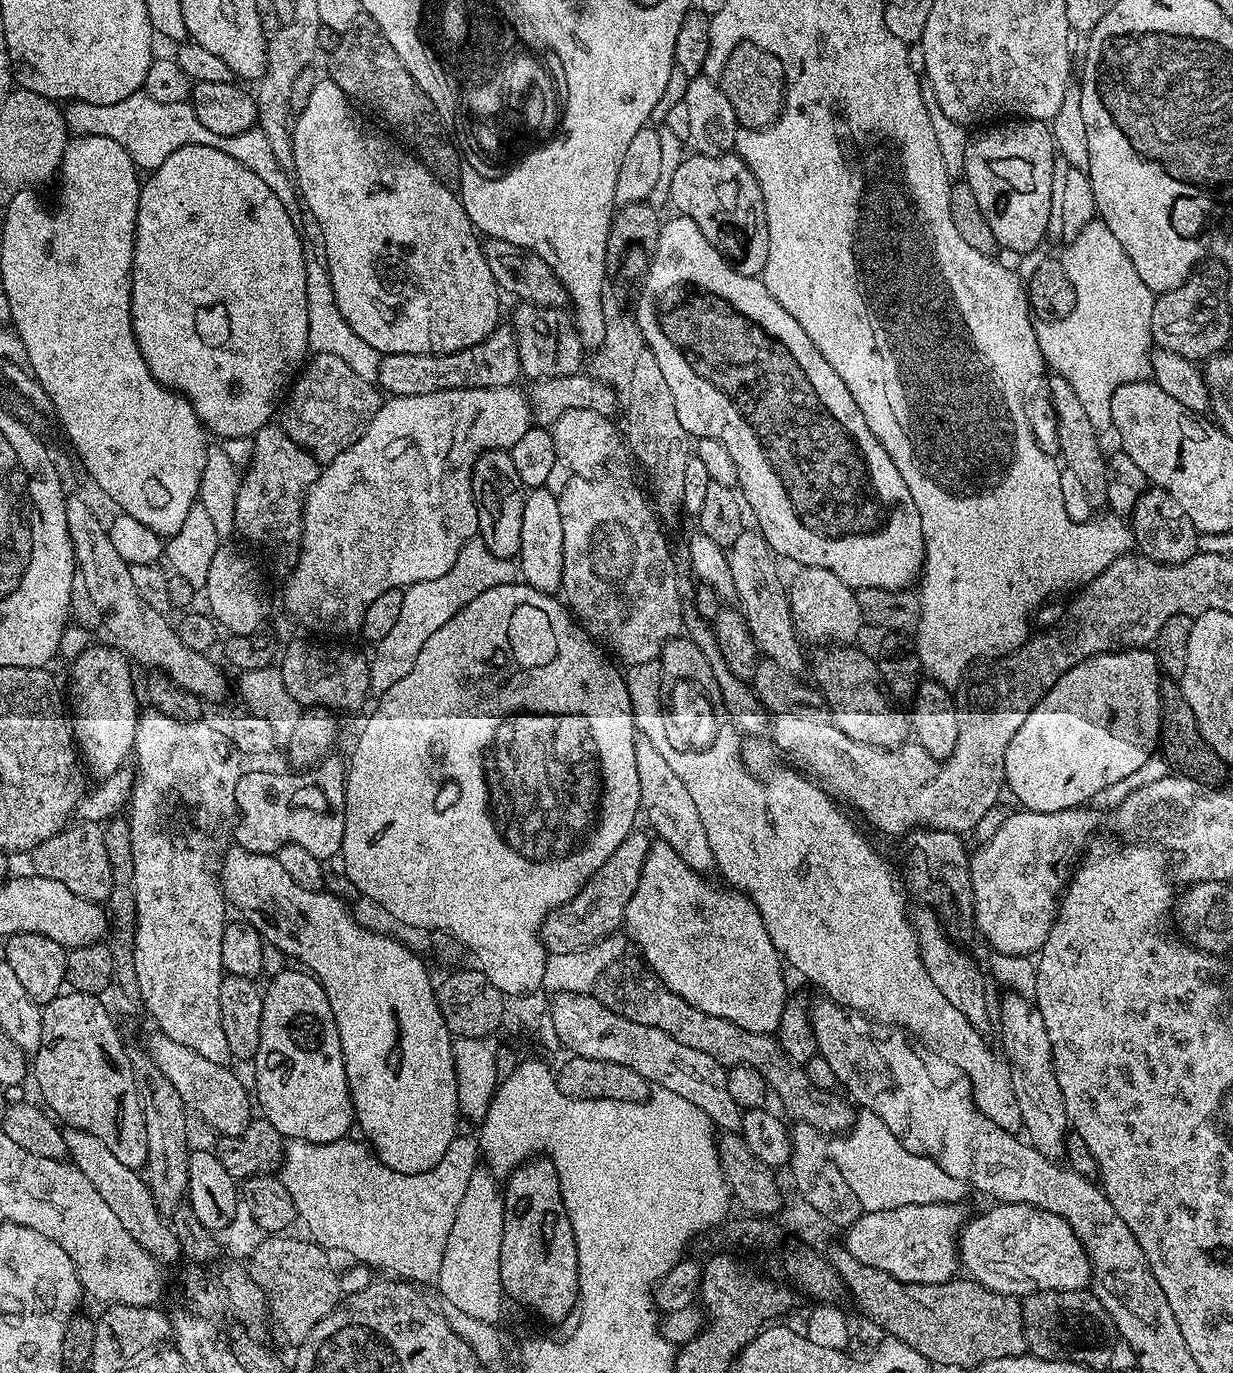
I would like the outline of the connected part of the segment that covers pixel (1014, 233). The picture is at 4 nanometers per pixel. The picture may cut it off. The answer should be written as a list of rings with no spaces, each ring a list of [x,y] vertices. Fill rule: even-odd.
[[[1012,118],[1008,122],[1012,128],[1006,128],[1000,122],[1000,132],[993,132],[990,126],[978,133],[968,145],[962,148],[964,172],[962,178],[978,202],[978,210],[988,224],[992,237],[1001,249],[1009,248],[1012,252],[1032,252],[1044,240],[1048,232],[1048,223],[1052,220],[1052,192],[1057,174],[1052,171],[1054,154],[1057,152],[1052,129],[1043,120],[1025,120]]]

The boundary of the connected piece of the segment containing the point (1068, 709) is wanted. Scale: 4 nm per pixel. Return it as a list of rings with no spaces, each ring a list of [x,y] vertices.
[[[1147,647],[1125,648],[1118,652],[1100,652],[1097,656],[1086,658],[1074,666],[1074,670],[1066,670],[1058,682],[1054,682],[1052,689],[1042,697],[1040,701],[1026,714],[1024,721],[1018,726],[1014,738],[1006,746],[1004,755],[1004,782],[1007,791],[1012,791],[1016,795],[1016,800],[1021,809],[1030,812],[1053,812],[1054,810],[1070,810],[1071,808],[1085,807],[1099,792],[1104,792],[1107,788],[1112,788],[1115,784],[1120,784],[1123,780],[1128,780],[1152,755],[1157,755],[1161,747],[1160,729],[1162,727],[1162,673],[1160,663],[1156,660],[1155,651]]]

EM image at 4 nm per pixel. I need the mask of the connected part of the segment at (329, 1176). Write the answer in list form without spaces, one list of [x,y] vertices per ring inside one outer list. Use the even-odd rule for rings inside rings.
[[[456,1135],[454,1142],[450,1142],[450,1150],[446,1150],[446,1154],[442,1154],[442,1162],[438,1162],[438,1166],[434,1166],[422,1174],[402,1174],[390,1170],[390,1166],[383,1164],[367,1143],[361,1142],[359,1139],[357,1139],[358,1141],[352,1139],[335,1140],[329,1144],[288,1140],[283,1145],[283,1163],[278,1169],[278,1178],[286,1186],[286,1194],[290,1194],[290,1198],[294,1198],[299,1223],[301,1225],[304,1223],[304,1228],[308,1231],[305,1233],[315,1240],[321,1248],[331,1250],[333,1253],[335,1253],[334,1251],[345,1252],[346,1255],[353,1256],[351,1258],[353,1261],[367,1264],[373,1270],[385,1268],[388,1271],[385,1273],[391,1274],[401,1281],[411,1282],[416,1286],[425,1286],[424,1284],[430,1283],[431,1280],[432,1283],[439,1281],[442,1270],[442,1254],[446,1254],[446,1242],[450,1238],[450,1230],[454,1226],[454,1218],[458,1214],[458,1205],[462,1203],[462,1194],[466,1194],[466,1185],[470,1182],[470,1174],[474,1174],[474,1170],[482,1160],[477,1137],[475,1135]]]

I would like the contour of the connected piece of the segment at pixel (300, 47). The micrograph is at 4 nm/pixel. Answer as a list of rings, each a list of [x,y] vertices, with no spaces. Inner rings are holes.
[[[296,14],[292,20],[281,23],[280,29],[268,37],[266,70],[254,88],[256,119],[260,132],[266,134],[266,142],[270,142],[270,150],[274,150],[274,158],[278,158],[280,167],[284,170],[292,168],[294,155],[292,128],[288,125],[292,120],[292,87],[303,74],[304,67],[307,69],[313,63],[315,46],[321,39],[321,24],[313,14]]]

